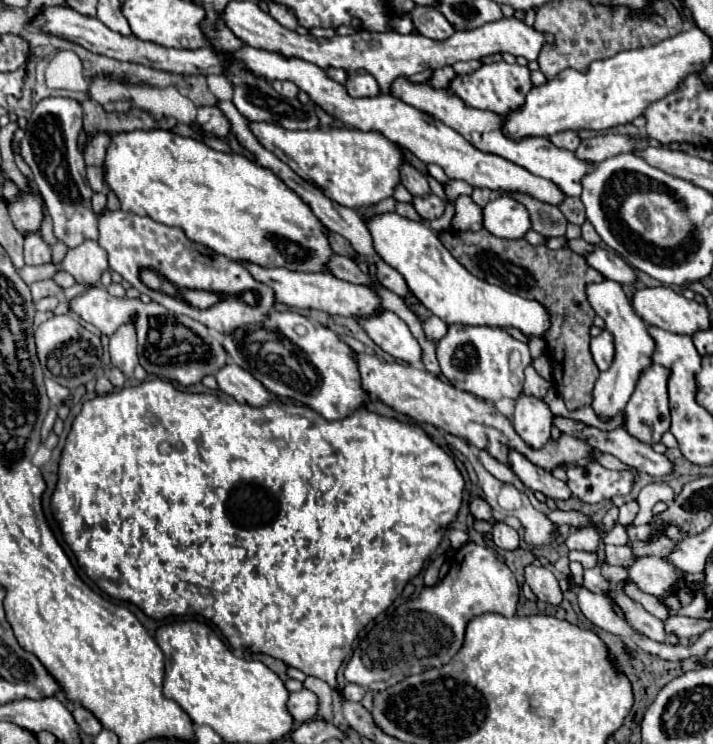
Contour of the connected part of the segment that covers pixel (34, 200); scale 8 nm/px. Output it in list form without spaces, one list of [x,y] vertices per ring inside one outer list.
[[[19,190],[17,198],[13,202],[7,202],[7,212],[19,234],[25,236],[29,232],[39,232],[45,218],[43,206],[45,204],[39,192],[31,194],[25,190]]]

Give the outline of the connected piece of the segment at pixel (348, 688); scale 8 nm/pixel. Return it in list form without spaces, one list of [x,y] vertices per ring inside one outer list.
[[[345,684],[343,690],[341,690],[341,694],[343,694],[343,698],[347,702],[361,702],[361,698],[365,694],[365,688],[357,686],[357,684]]]

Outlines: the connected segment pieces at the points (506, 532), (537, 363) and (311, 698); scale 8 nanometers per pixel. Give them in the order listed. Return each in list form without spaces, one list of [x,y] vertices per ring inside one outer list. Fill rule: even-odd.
[[[495,524],[493,528],[493,542],[497,548],[503,548],[503,550],[517,550],[519,548],[519,534],[505,526],[505,524]]]
[[[539,356],[533,360],[533,366],[535,370],[545,378],[545,380],[551,380],[551,362],[547,356]]]
[[[299,690],[299,692],[293,692],[287,700],[287,710],[289,714],[293,716],[293,720],[297,724],[301,722],[307,722],[315,716],[317,712],[317,696],[311,692],[311,690]]]

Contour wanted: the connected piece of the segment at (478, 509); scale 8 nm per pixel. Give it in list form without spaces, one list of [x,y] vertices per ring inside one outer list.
[[[473,500],[471,504],[469,504],[469,508],[471,508],[471,512],[473,512],[473,516],[479,520],[479,518],[485,518],[485,520],[489,520],[491,518],[491,506],[485,502],[485,500]]]

